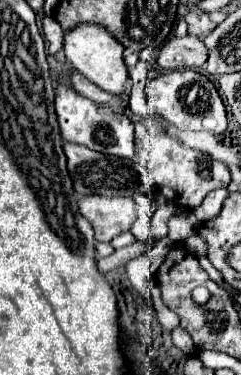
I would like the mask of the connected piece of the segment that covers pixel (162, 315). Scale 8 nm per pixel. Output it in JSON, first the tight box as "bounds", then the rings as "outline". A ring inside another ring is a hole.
{"bounds":[150,284,179,332],"outline":[[[153,284],[150,293],[153,306],[155,306],[155,310],[157,310],[157,320],[161,322],[161,326],[163,326],[165,330],[171,332],[175,326],[179,326],[179,318],[177,318],[177,314],[171,312],[171,310],[163,304],[163,300],[161,300],[161,290],[159,290],[157,284]]]}

